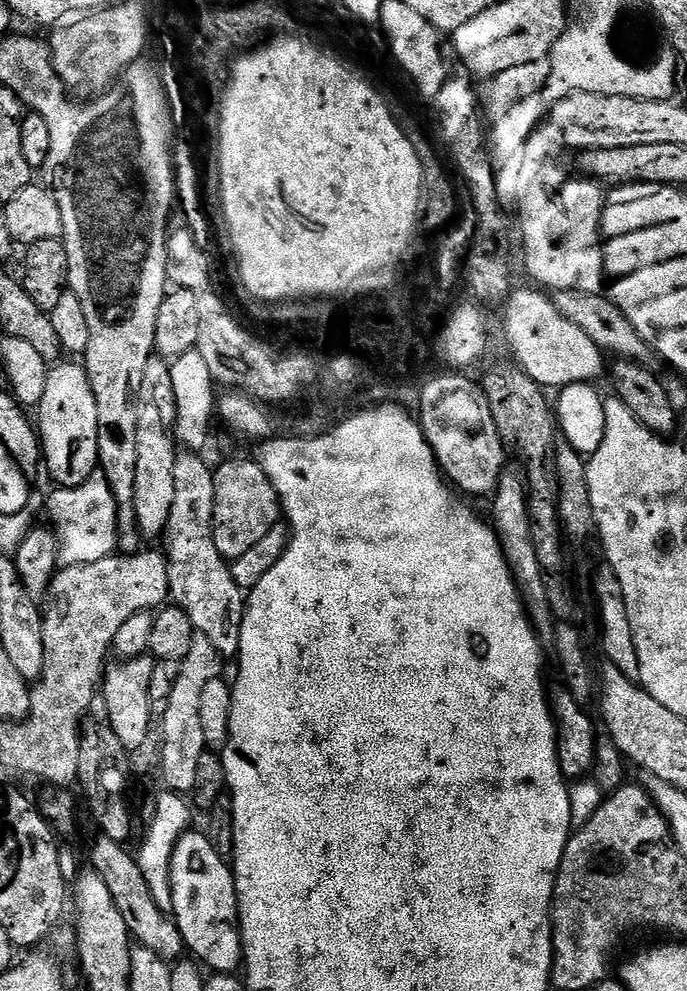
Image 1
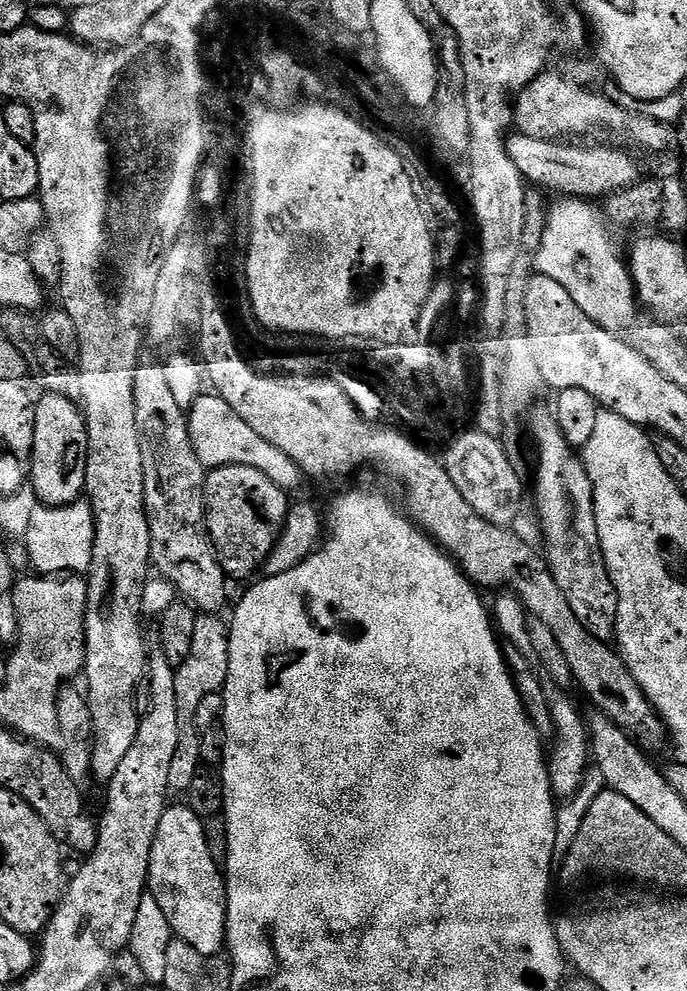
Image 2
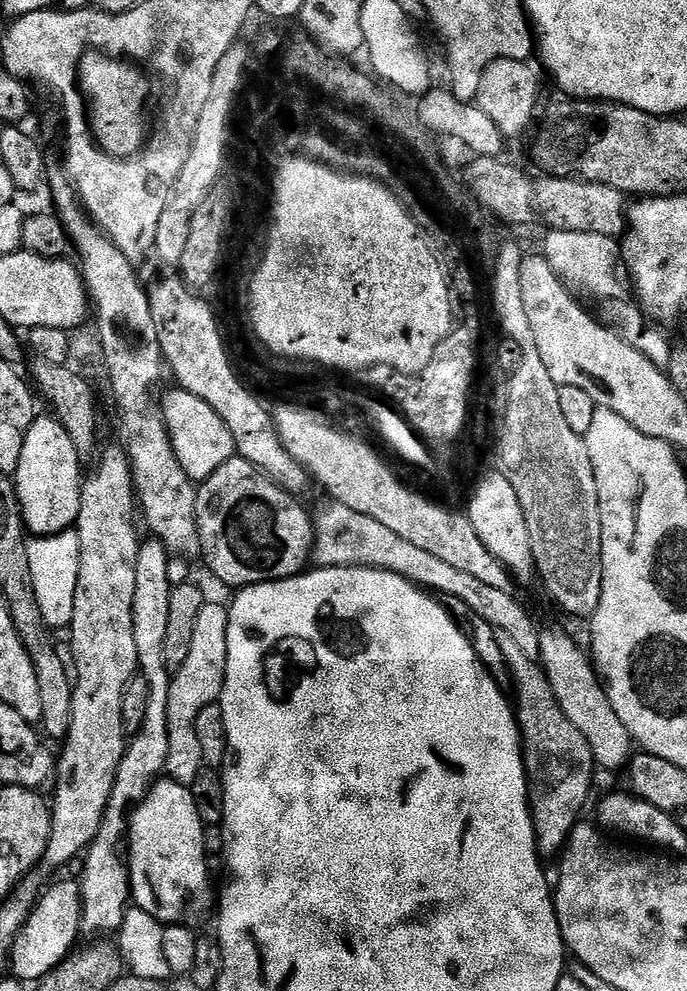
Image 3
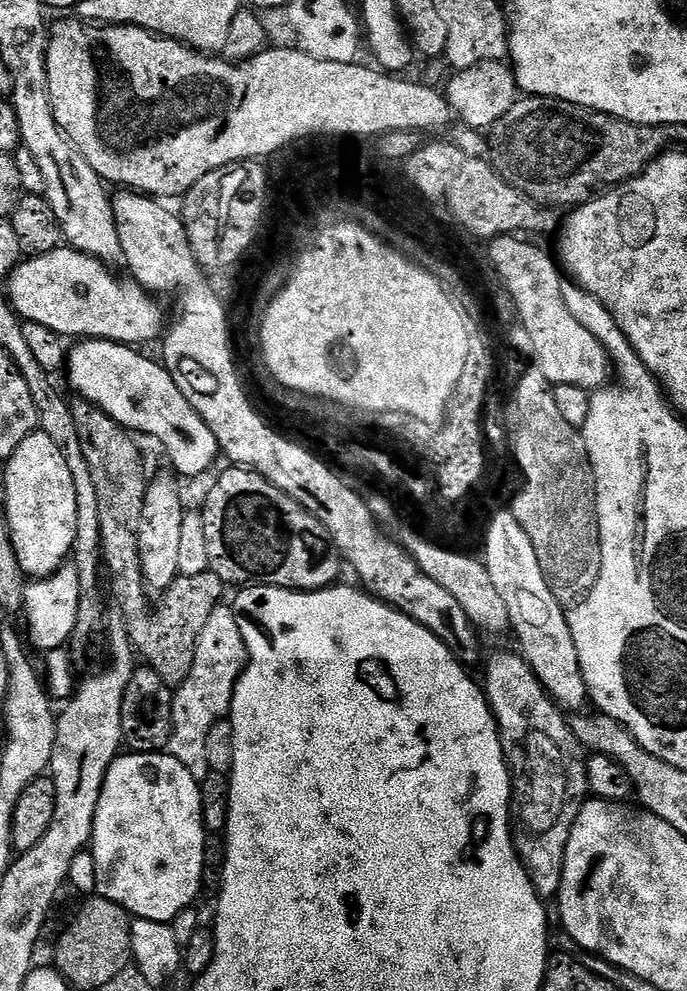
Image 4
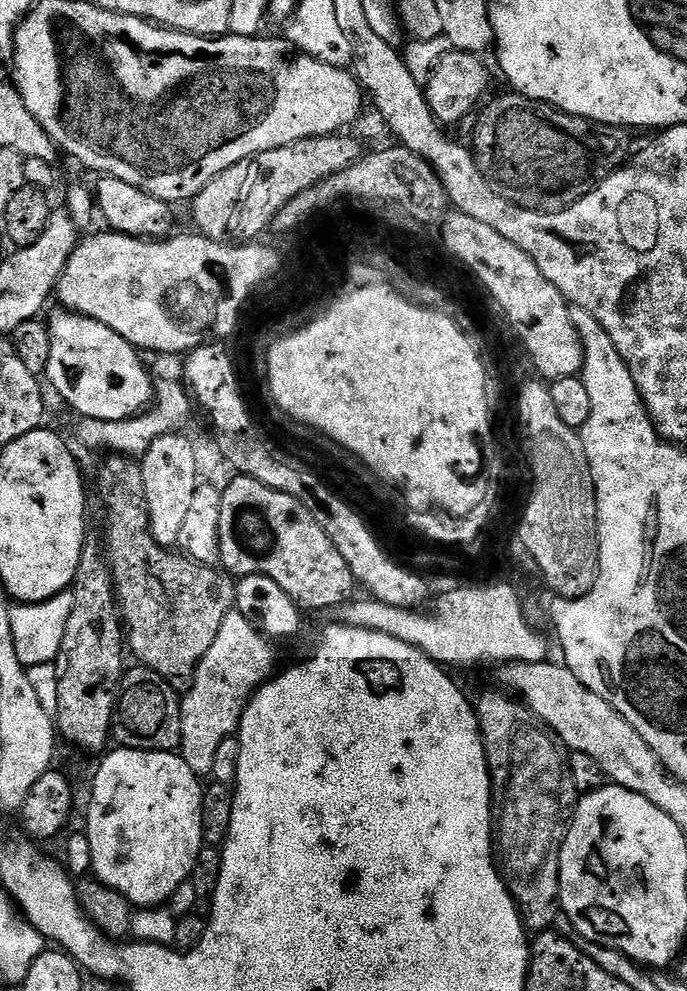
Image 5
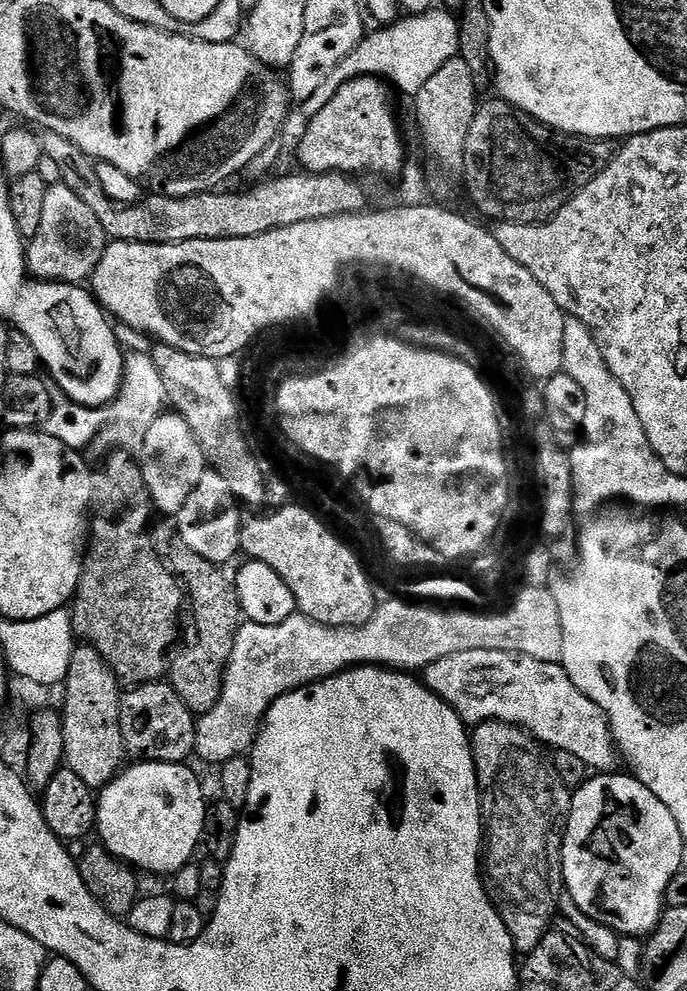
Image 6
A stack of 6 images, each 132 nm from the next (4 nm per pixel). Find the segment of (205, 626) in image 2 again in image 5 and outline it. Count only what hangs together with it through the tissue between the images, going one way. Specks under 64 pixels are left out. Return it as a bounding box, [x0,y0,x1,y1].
[178,610,277,778]

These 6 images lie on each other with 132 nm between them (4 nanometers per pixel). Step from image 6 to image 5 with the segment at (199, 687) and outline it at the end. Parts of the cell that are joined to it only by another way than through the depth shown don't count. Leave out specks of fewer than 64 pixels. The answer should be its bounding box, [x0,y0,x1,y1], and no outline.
[100,454,237,694]

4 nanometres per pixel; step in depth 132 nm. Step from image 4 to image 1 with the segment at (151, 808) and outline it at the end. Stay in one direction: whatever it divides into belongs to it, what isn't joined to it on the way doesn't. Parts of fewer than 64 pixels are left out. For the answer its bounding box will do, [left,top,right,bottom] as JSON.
[170,830,244,973]

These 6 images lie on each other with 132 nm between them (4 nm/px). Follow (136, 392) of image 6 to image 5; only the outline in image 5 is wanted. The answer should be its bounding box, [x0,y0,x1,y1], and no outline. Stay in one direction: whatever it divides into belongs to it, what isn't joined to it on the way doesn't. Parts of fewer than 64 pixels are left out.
[78,381,194,459]

